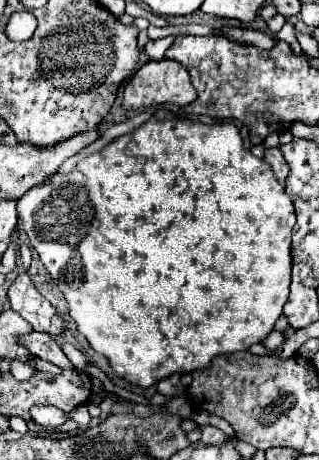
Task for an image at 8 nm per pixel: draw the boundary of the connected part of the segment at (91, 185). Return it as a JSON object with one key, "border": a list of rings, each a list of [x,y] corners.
{"border":[[[151,117],[129,135],[129,143],[127,135],[121,135],[109,145],[105,145],[101,151],[81,159],[71,173],[59,177],[51,175],[41,185],[31,187],[17,201],[17,213],[23,221],[23,229],[29,237],[29,243],[39,253],[39,259],[45,265],[53,283],[65,295],[69,315],[77,323],[77,329],[87,337],[89,345],[97,353],[109,359],[111,367],[119,377],[137,387],[151,387],[173,373],[191,373],[195,369],[209,367],[213,357],[245,351],[253,343],[261,343],[273,331],[275,321],[283,313],[283,303],[289,296],[293,265],[289,248],[296,223],[293,199],[277,181],[271,165],[263,159],[257,159],[255,155],[251,155],[249,149],[243,147],[239,129],[233,123],[205,125],[181,117],[169,117],[163,121]]]}

